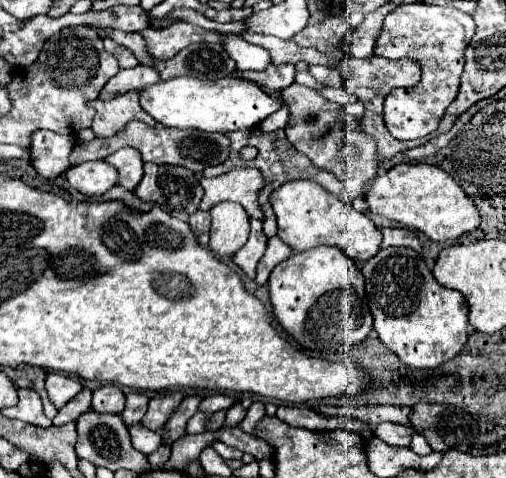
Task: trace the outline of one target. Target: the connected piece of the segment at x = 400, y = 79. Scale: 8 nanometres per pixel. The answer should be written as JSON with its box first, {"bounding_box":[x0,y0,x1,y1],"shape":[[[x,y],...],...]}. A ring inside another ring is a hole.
{"bounding_box":[340,55,428,161],"shape":[[[344,55],[342,61],[340,61],[340,67],[344,67],[344,77],[346,77],[346,85],[348,85],[348,91],[366,107],[366,113],[364,117],[360,119],[360,129],[368,135],[372,135],[372,139],[376,139],[376,155],[380,161],[384,159],[394,159],[394,155],[406,151],[406,149],[412,149],[412,147],[418,147],[422,143],[428,141],[428,137],[424,139],[418,139],[418,141],[398,141],[394,139],[386,125],[384,125],[384,111],[382,111],[382,103],[386,99],[386,95],[396,89],[396,87],[410,87],[410,85],[416,85],[420,81],[420,65],[416,61],[410,61],[410,59],[400,59],[400,61],[388,61],[384,57],[368,57],[368,59],[354,59],[350,55]]]}

